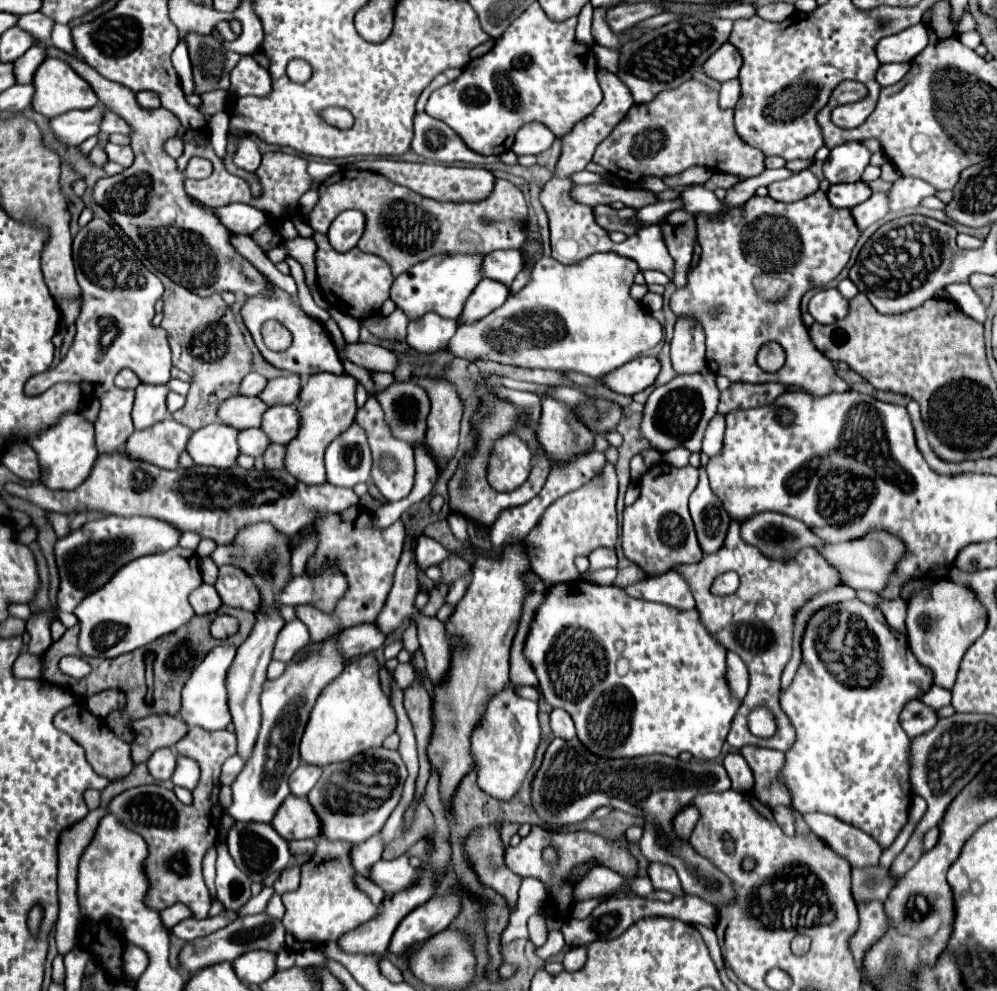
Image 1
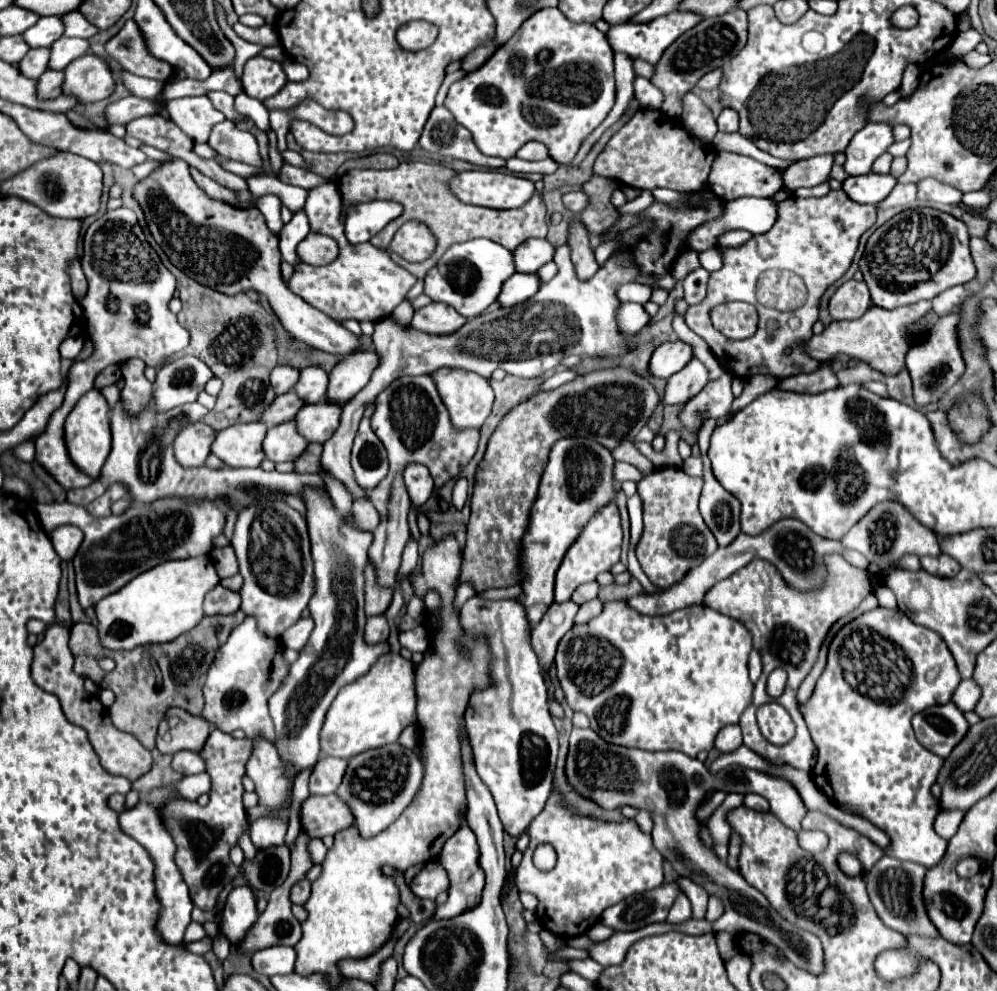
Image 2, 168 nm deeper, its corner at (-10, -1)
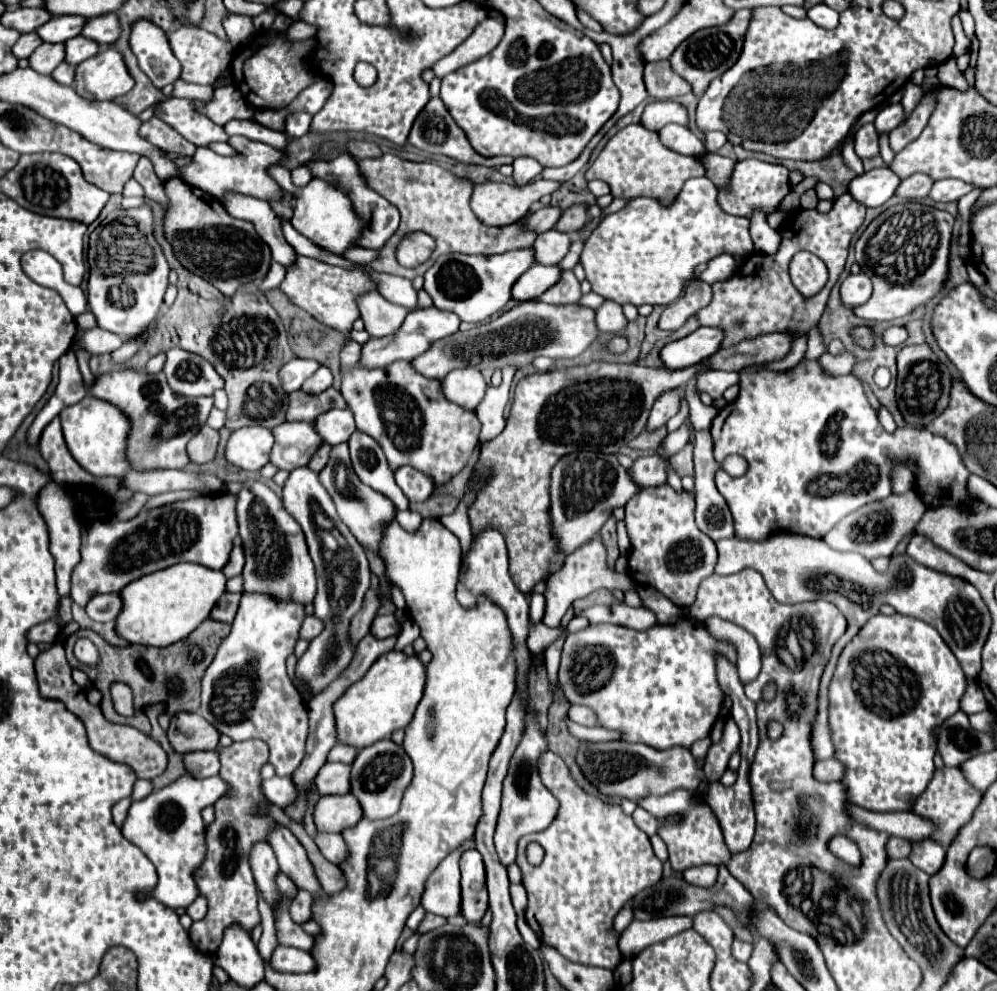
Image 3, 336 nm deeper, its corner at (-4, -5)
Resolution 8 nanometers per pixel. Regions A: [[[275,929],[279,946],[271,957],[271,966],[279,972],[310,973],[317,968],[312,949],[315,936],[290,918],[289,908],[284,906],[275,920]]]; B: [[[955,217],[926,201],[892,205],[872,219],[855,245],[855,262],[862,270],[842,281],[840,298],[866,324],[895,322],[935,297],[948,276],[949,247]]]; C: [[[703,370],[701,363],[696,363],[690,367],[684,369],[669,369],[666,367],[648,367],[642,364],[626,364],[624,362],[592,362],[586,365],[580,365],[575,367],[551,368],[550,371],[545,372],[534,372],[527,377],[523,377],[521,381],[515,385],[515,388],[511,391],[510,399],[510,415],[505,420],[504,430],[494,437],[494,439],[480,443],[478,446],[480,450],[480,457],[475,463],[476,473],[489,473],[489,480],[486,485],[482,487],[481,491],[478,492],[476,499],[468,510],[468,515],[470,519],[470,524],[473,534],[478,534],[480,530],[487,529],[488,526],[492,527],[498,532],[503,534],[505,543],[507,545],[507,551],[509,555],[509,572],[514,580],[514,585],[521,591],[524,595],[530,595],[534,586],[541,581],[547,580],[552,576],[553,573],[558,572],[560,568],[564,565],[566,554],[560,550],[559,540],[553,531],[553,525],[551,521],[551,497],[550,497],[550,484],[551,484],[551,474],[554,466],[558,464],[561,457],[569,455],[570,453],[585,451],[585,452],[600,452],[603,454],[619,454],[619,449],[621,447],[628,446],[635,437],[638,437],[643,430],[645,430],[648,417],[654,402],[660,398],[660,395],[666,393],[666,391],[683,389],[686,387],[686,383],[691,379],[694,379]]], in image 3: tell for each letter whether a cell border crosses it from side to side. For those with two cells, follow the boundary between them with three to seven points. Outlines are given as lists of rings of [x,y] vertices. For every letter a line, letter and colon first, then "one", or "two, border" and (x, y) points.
A: two, border (279, 945), (294, 946), (310, 952)
B: two, border (861, 272), (863, 271), (872, 282), (871, 295), (864, 302), (857, 304), (851, 309)
C: one

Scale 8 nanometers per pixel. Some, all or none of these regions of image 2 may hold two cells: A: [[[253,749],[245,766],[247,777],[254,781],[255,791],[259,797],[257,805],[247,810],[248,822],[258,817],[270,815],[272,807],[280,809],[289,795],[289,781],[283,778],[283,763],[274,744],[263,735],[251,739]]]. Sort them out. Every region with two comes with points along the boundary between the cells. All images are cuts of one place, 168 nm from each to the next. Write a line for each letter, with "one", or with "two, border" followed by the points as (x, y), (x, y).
A: one

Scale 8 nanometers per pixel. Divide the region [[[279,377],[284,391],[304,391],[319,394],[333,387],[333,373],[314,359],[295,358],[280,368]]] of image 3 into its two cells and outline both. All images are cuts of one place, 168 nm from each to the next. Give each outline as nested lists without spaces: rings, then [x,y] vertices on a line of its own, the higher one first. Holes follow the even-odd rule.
[[[295,358],[289,363],[285,363],[280,368],[279,377],[284,391],[291,393],[301,390],[301,387],[306,379],[312,377],[321,364],[314,359]]]
[[[321,366],[312,377],[306,379],[306,382],[301,387],[301,391],[310,394],[319,394],[333,387],[332,381],[333,373],[328,367]]]

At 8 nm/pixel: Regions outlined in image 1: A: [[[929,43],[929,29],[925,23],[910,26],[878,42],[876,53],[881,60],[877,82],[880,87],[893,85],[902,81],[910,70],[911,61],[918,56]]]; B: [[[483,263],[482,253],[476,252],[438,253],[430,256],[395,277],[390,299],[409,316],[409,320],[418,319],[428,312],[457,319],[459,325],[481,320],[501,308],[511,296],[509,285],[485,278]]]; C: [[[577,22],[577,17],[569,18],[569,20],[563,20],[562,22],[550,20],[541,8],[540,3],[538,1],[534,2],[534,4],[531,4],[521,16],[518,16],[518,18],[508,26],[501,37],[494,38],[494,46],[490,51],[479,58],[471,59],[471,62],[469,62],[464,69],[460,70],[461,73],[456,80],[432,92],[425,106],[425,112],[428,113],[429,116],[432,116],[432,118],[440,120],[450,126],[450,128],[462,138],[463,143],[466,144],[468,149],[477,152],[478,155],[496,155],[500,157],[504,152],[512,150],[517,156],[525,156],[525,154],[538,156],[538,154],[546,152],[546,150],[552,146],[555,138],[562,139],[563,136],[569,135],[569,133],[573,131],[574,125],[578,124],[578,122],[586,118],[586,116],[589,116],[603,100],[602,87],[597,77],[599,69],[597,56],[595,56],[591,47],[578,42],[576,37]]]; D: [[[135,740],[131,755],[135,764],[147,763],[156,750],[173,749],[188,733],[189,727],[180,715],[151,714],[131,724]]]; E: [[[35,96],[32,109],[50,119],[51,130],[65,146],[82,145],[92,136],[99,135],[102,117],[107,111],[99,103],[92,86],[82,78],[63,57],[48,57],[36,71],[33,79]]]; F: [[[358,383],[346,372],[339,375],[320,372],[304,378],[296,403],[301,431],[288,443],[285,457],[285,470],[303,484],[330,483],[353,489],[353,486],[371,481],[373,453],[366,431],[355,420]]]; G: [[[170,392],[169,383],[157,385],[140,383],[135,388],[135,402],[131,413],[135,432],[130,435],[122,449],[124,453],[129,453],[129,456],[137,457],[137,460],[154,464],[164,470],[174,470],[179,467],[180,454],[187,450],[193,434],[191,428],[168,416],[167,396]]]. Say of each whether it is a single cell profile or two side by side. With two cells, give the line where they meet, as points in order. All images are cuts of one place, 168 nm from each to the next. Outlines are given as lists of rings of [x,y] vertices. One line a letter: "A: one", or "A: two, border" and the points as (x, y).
A: two, border (881, 63), (896, 62), (910, 63)
B: two, border (484, 276), (468, 296), (458, 319)
C: two, border (555, 137), (541, 123), (528, 122), (514, 135), (511, 149)
D: one
E: two, border (98, 103), (86, 109), (70, 109), (50, 119)
F: two, border (354, 418), (349, 426), (325, 448), (324, 466), (327, 482)
G: two, border (167, 415), (160, 421), (135, 431)

